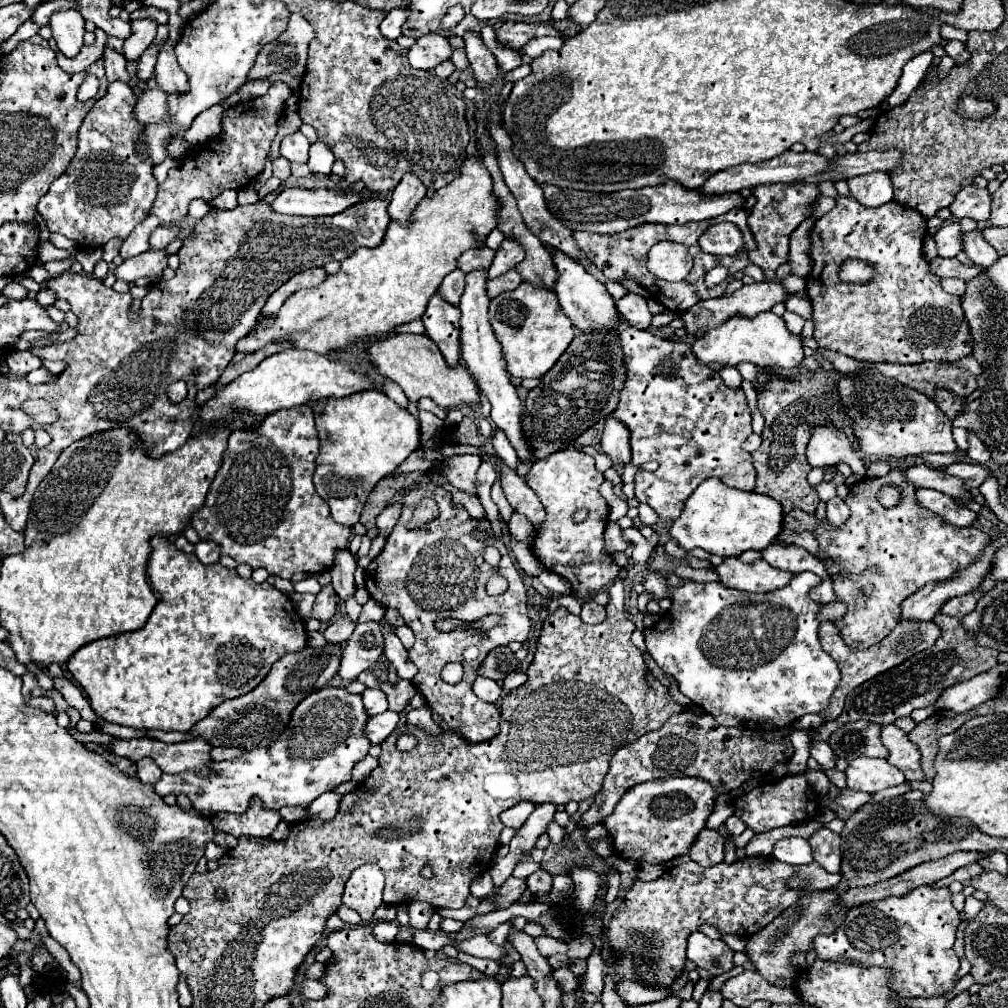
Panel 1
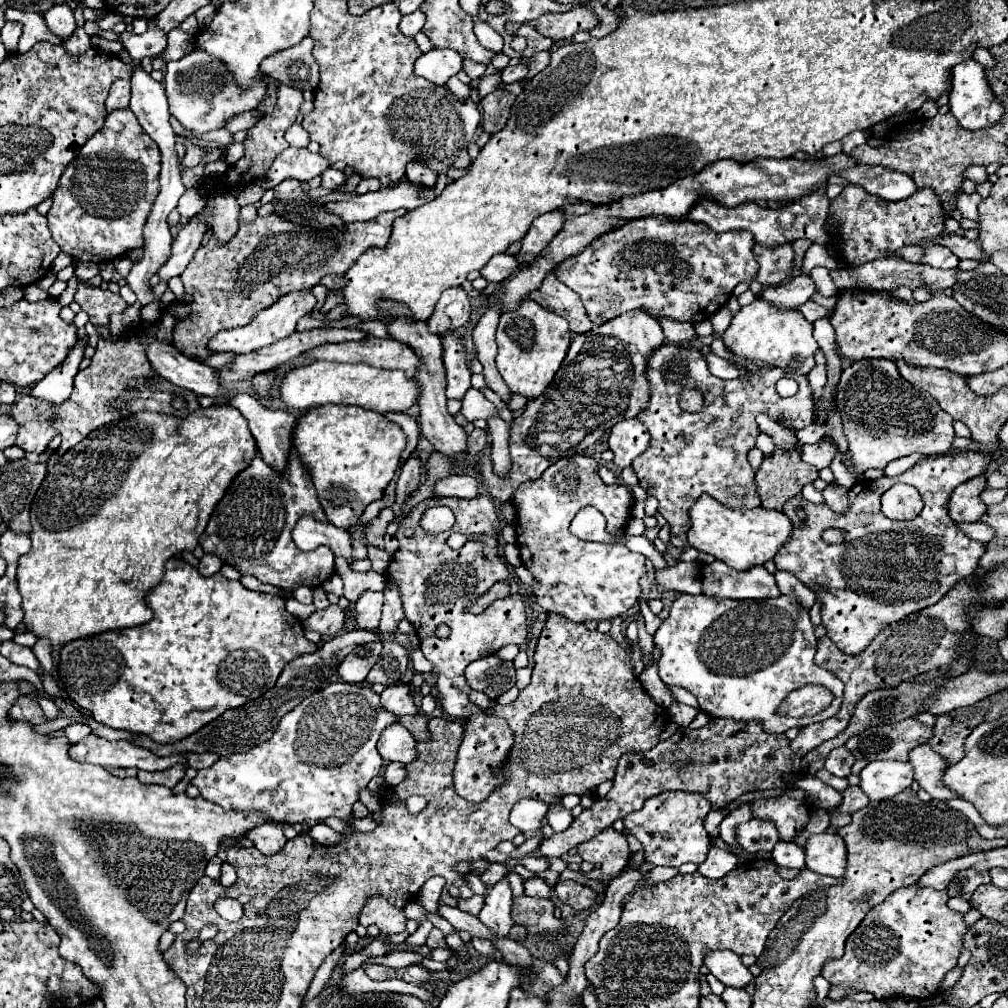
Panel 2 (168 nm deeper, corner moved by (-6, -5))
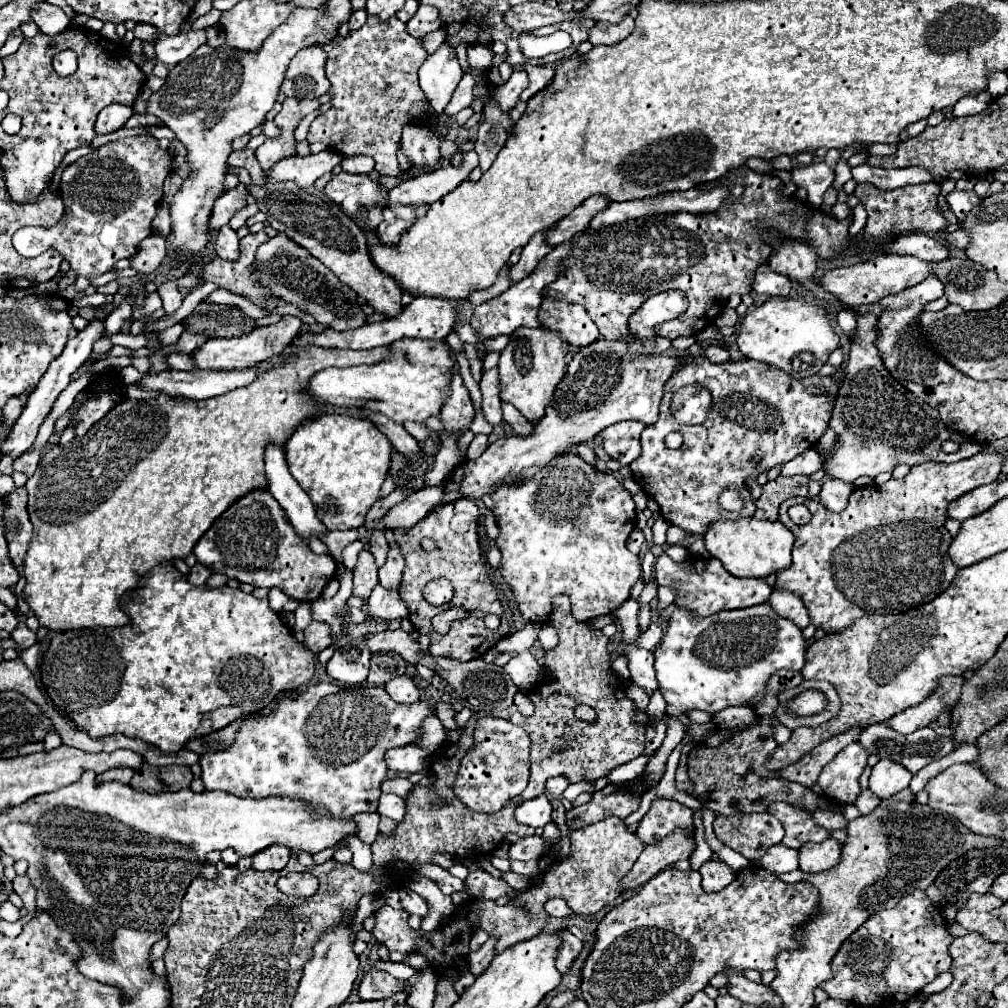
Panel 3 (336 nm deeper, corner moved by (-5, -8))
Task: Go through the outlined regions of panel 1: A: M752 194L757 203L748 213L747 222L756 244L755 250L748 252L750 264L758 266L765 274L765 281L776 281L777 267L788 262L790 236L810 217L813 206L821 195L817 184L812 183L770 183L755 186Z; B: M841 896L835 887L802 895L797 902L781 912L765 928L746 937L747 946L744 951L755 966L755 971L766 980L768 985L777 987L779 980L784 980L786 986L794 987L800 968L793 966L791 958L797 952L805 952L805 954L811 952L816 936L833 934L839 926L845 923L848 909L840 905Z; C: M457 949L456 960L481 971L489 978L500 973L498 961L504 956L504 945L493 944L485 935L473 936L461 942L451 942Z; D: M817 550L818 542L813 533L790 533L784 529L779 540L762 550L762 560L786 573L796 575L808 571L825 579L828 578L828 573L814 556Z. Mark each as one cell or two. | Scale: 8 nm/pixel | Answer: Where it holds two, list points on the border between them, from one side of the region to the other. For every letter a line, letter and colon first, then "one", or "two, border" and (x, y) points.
A: one
B: one
C: two, border (457, 951), (470, 953), (477, 957), (487, 957), (497, 963)
D: two, border (778, 541), (792, 542), (804, 547), (813, 555)

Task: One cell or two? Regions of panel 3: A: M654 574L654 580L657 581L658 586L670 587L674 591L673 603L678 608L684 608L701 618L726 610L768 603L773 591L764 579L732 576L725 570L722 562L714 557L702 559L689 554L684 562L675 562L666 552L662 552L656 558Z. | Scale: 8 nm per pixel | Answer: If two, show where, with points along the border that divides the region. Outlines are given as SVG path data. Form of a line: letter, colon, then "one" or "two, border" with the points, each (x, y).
A: one

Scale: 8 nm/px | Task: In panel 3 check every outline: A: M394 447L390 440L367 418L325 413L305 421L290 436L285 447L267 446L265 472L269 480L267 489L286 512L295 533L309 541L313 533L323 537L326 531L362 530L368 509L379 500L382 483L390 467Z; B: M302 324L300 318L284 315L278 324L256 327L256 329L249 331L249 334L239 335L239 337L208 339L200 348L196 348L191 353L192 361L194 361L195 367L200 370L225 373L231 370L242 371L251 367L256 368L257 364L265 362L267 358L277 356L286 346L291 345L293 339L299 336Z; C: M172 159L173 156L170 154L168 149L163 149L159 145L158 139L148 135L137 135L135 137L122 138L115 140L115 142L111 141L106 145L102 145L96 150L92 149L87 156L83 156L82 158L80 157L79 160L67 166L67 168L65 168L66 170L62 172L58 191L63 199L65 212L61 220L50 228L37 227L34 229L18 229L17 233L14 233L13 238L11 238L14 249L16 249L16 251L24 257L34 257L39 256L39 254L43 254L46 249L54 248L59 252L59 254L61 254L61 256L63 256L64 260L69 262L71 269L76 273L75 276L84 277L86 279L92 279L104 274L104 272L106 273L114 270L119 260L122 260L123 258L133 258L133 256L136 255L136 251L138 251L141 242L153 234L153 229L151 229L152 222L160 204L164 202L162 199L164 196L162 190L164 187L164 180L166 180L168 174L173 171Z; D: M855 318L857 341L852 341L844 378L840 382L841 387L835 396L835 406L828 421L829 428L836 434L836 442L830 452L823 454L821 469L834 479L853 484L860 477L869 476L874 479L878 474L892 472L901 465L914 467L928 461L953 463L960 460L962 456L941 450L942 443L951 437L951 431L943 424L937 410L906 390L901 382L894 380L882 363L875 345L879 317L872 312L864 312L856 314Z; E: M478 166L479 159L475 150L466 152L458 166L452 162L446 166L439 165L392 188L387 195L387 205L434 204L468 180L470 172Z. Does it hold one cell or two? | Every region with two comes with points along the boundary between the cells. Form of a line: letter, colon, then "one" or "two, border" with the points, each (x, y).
A: two, border (284, 448), (285, 462), (289, 473), (307, 495), (315, 510), (317, 519), (327, 530)
B: one
C: one
D: one
E: one

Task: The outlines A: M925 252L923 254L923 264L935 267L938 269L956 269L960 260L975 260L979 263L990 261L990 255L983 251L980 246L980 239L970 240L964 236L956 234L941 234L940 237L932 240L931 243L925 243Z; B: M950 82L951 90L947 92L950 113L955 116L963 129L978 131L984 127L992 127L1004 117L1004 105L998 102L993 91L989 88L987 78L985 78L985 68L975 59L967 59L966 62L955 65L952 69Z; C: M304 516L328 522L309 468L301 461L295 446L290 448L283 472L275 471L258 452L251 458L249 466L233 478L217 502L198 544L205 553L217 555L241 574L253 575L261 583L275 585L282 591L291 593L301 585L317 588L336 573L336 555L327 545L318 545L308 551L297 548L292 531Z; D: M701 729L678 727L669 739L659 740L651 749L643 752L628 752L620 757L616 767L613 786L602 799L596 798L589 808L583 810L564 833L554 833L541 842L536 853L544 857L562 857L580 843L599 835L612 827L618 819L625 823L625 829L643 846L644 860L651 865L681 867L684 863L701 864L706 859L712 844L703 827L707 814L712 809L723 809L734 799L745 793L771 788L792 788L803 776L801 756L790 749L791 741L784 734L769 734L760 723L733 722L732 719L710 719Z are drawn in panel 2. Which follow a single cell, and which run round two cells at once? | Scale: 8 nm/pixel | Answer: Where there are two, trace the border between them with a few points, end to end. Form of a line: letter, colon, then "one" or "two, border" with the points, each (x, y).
A: two, border (931, 243), (946, 246), (960, 259)
B: one
C: one
D: two, border (712, 808), (701, 793), (667, 789), (650, 796), (639, 808), (631, 811), (623, 819)

